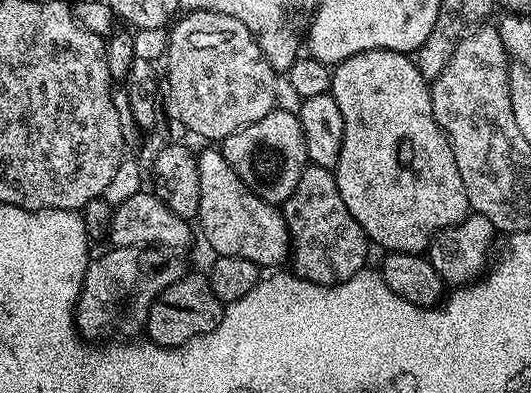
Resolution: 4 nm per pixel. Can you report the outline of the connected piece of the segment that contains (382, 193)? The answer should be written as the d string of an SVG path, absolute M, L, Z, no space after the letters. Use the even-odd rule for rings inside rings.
M373 50L357 53L345 61L334 64L329 94L337 101L337 105L341 105L341 117L345 117L345 141L341 145L339 163L333 169L337 189L341 189L341 201L345 201L349 213L353 213L357 225L361 225L361 229L374 246L376 243L377 246L384 247L382 250L387 253L404 251L418 255L430 248L432 238L440 231L444 231L446 227L456 227L458 223L467 218L469 214L467 194L465 193L465 185L461 181L461 173L457 173L457 161L453 157L451 142L447 140L447 136L439 127L439 122L433 117L433 101L431 100L429 81L421 74L419 66L416 65L410 54L402 51Z

